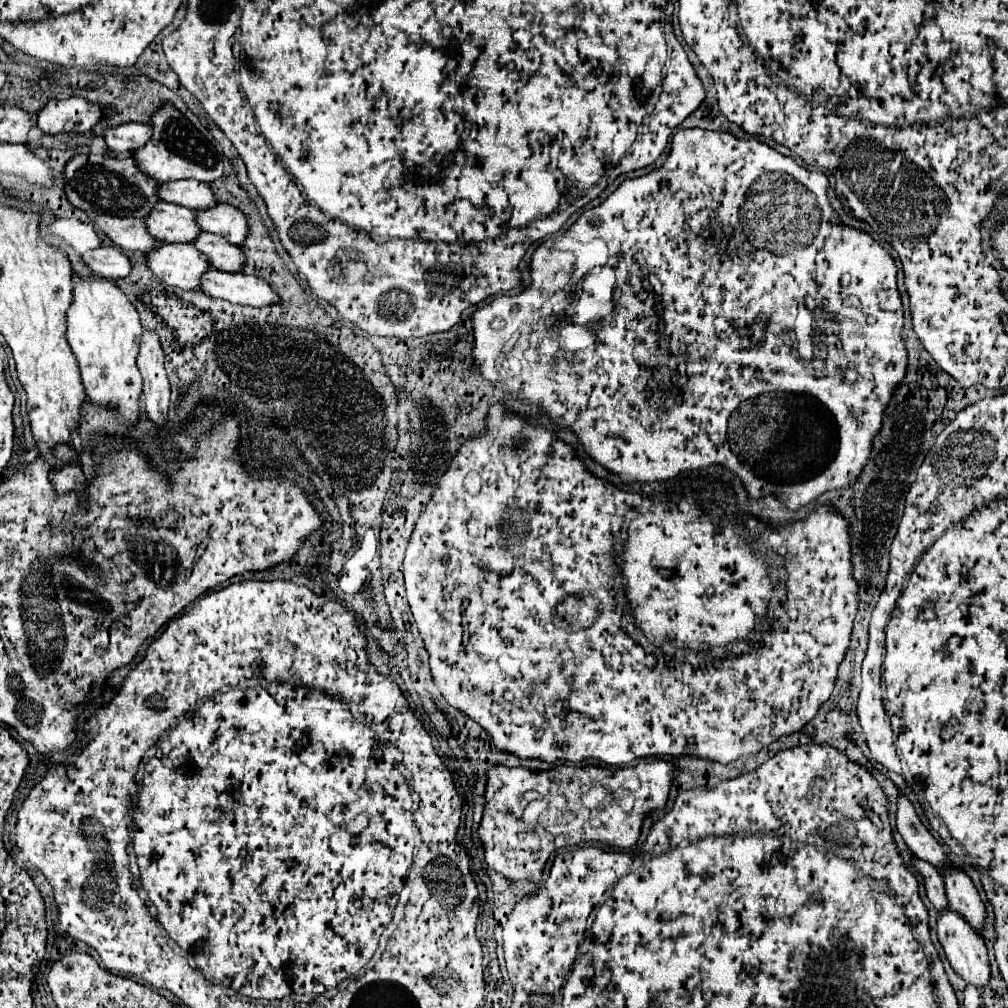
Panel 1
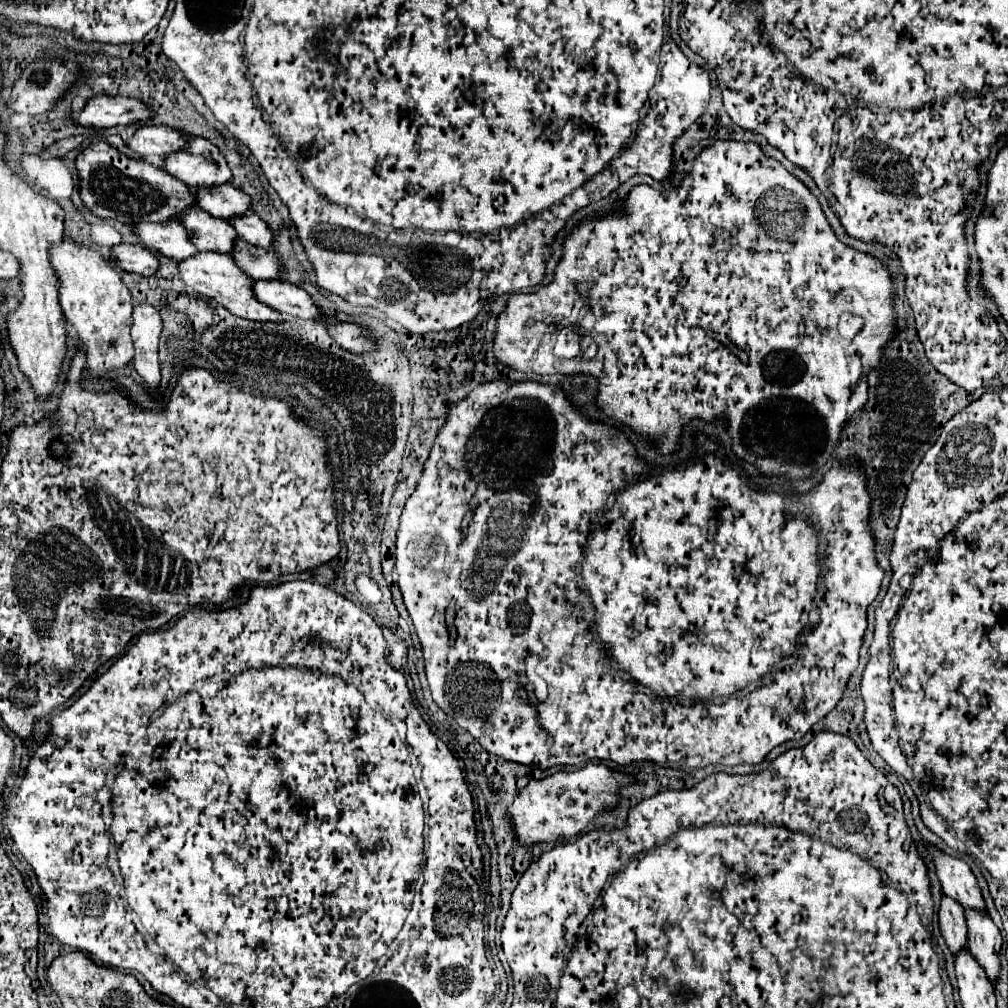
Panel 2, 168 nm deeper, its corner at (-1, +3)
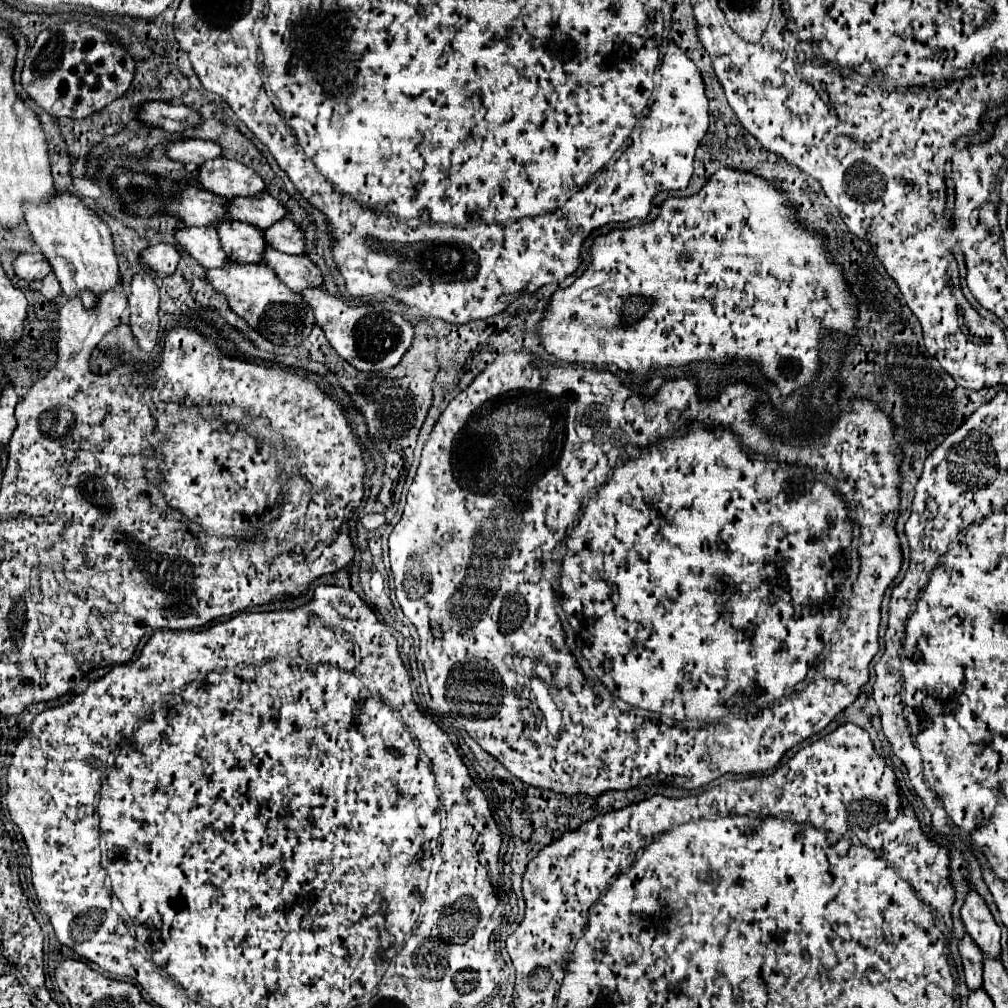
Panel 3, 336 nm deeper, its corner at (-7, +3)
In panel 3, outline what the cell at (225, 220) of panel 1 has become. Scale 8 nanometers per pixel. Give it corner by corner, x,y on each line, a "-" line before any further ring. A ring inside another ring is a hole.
281,218
265,230
265,244
285,254
303,254
303,232
291,220

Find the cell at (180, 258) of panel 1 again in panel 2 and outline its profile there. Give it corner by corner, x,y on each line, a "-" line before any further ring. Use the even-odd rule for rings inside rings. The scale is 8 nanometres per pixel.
199,252
197,256
191,256
183,262
179,262
179,272
181,272
181,280
191,286
193,290
197,290
199,294
217,300
221,306
225,306
231,314
245,318
245,320
253,320
253,322
285,322
283,314
279,314
277,310
271,310
267,304
261,304
255,294
253,294
253,280
251,276
247,276
243,270
239,270
239,266
235,264
235,260
229,254
211,254
211,252

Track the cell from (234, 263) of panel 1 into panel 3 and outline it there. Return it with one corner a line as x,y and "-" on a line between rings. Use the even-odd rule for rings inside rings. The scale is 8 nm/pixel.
267,246
263,258
265,258
263,262
275,270
277,278
293,292
301,292
305,288
317,288
323,282
321,270
305,254
291,256

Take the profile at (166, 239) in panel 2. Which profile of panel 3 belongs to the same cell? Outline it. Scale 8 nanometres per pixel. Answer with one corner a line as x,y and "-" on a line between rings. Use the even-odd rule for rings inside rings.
183,226
175,230
175,240
191,258
195,258
205,268
217,268
227,260
221,244
217,244
217,232
213,230
213,226

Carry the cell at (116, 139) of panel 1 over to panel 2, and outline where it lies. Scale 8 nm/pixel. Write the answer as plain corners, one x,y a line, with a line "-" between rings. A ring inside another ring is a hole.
141,126
131,140
127,140
127,146
137,152
139,156
167,156
175,150
181,150
187,146
187,138
175,128
167,126

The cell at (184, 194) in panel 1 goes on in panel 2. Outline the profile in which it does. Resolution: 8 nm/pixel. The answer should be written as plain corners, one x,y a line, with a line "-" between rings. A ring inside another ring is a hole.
223,184
215,188
199,188
195,196
197,196
199,206
205,212
223,220
245,216
247,210
251,208
251,196
231,184

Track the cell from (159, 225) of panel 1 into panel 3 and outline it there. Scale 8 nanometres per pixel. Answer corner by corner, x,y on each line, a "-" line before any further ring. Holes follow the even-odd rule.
221,220
215,224
221,248
233,262
261,262
265,240
263,230
245,222

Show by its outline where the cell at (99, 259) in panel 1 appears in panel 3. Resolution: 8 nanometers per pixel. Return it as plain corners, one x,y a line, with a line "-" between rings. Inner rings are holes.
155,244
155,246
145,248
141,252
139,260
153,274
167,276
167,274
173,274
175,272
177,262
179,262
179,252
171,244

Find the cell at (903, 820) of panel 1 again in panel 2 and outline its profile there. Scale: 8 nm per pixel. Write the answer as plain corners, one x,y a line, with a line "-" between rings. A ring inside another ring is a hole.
931,846
931,854
937,866
937,876
943,886
943,894
955,898
965,910
979,910
981,914
987,914
987,906
981,896
979,884
967,862
947,856
935,846

